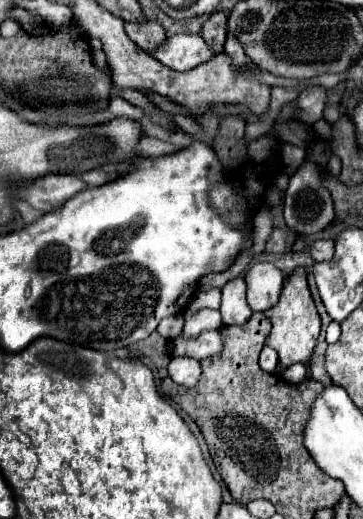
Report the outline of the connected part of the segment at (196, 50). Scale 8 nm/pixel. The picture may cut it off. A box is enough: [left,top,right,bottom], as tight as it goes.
[152,34,214,70]

